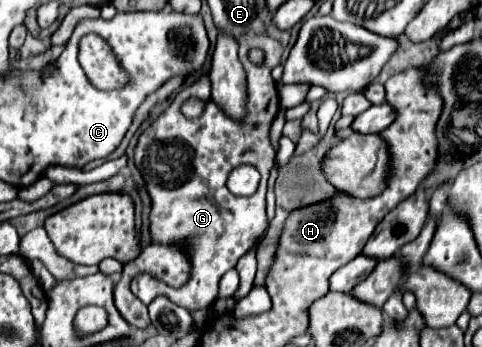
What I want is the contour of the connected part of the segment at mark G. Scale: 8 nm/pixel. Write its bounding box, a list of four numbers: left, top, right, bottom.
[131,36,283,312]

